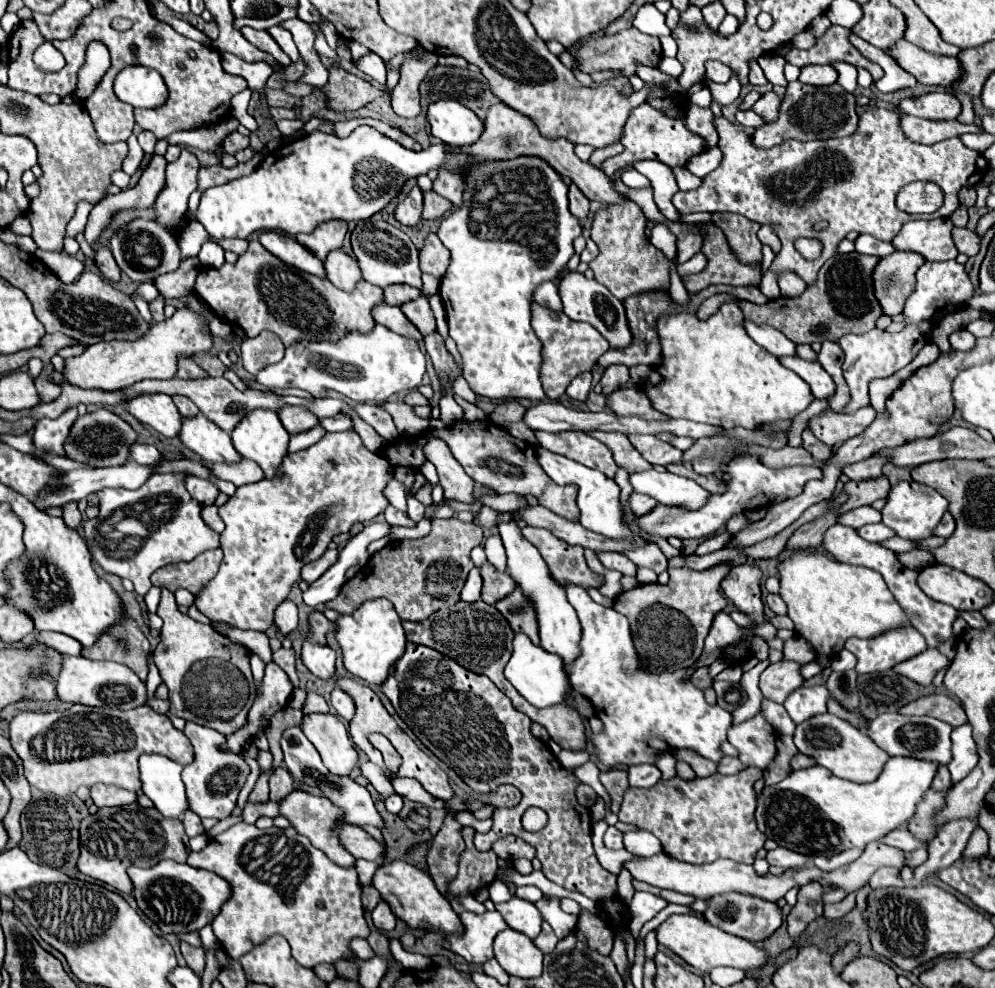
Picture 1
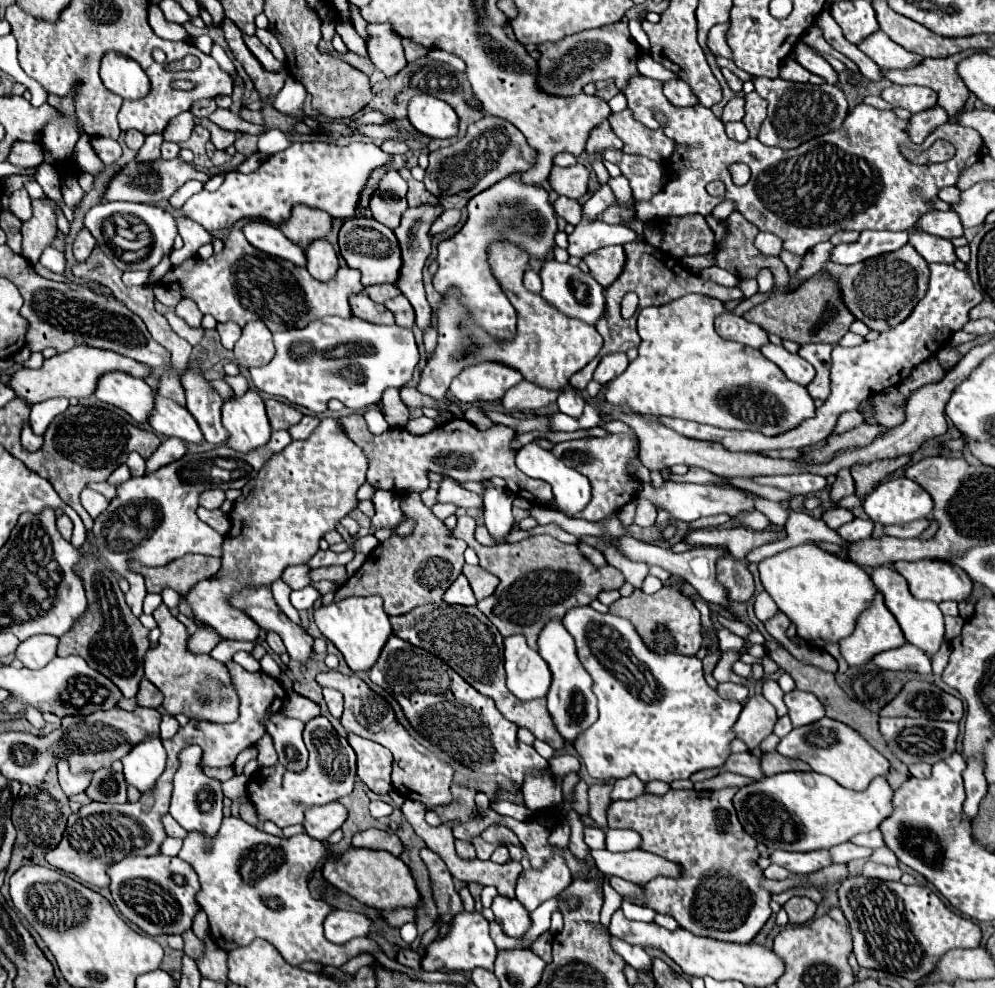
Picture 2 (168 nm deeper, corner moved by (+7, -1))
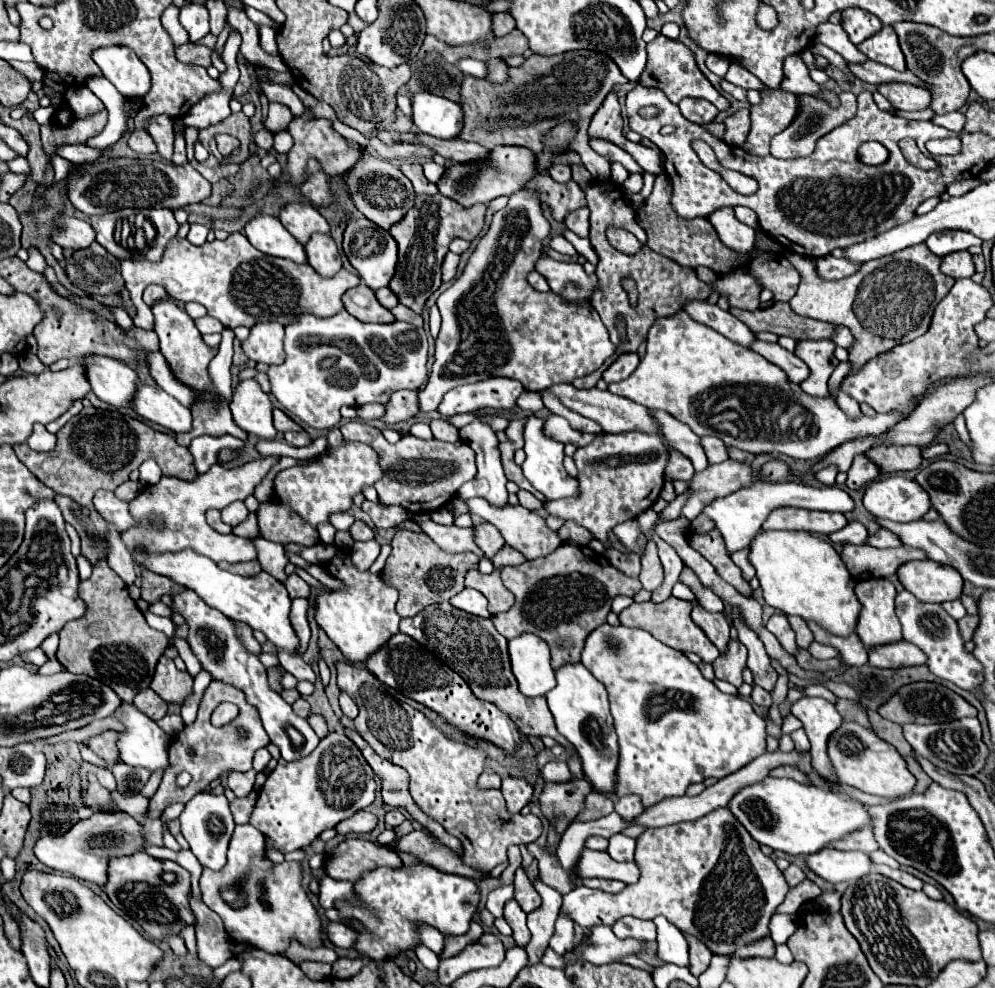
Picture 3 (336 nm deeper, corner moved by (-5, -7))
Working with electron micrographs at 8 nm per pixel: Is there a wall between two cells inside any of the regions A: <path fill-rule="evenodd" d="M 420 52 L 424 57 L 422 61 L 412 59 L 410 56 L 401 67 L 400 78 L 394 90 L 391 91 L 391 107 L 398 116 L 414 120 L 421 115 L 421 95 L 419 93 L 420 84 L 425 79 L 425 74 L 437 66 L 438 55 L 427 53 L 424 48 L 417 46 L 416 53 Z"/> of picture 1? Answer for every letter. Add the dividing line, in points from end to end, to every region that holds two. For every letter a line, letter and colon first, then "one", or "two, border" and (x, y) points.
A: one

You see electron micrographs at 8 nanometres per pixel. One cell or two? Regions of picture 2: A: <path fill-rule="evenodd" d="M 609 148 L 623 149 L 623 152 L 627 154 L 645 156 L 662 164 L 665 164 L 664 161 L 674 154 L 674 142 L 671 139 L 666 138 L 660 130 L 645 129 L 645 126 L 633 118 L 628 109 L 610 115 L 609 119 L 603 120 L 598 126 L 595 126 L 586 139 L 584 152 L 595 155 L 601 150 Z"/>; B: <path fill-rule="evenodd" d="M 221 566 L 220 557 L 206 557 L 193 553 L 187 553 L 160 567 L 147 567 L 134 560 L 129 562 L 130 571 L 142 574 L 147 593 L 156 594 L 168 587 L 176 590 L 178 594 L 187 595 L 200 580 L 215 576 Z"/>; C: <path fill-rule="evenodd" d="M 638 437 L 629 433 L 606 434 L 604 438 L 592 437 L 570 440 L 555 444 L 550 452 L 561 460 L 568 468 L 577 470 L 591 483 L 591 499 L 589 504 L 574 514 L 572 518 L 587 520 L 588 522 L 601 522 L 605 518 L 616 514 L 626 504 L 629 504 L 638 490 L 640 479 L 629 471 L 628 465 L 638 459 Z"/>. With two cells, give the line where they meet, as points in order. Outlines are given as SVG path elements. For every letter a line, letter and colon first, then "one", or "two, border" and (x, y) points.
A: two, border (608, 119), (610, 128), (622, 142), (623, 148)
B: one
C: one

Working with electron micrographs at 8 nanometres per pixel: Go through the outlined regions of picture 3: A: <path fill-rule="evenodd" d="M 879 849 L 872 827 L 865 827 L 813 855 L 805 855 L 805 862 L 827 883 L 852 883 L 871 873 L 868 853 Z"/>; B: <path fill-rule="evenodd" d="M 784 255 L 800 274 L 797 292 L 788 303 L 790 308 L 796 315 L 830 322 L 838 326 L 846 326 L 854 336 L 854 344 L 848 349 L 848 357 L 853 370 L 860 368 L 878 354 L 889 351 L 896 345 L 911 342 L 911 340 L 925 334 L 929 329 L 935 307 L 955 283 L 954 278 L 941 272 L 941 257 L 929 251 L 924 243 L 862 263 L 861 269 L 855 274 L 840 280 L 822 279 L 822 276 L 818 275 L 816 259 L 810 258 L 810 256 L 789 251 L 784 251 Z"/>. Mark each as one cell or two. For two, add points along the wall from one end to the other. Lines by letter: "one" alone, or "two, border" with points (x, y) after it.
A: two, border (829, 847), (841, 850), (860, 850), (867, 853)
B: one

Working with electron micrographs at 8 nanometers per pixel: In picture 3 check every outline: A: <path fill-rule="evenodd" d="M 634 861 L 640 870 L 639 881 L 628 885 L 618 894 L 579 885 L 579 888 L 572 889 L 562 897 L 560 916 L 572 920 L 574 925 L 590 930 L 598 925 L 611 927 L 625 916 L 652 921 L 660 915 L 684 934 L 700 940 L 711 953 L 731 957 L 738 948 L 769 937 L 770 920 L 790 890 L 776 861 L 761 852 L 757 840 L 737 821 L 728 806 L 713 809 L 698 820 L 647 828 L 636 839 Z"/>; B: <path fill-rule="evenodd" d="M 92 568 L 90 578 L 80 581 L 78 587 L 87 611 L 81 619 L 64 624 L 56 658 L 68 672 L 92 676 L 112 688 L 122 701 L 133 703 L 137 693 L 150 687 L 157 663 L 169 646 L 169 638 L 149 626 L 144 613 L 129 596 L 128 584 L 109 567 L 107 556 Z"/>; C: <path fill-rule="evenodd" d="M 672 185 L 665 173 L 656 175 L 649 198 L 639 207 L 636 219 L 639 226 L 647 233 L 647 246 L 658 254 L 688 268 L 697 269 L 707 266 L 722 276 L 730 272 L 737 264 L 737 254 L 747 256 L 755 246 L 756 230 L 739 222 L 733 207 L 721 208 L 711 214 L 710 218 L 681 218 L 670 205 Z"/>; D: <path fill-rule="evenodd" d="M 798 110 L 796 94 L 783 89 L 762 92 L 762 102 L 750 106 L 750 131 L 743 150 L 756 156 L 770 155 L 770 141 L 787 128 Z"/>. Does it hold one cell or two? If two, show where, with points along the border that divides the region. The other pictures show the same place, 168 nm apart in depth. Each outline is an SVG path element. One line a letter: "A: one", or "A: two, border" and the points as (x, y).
A: one
B: one
C: two, border (708, 218), (718, 238), (736, 254)
D: one

